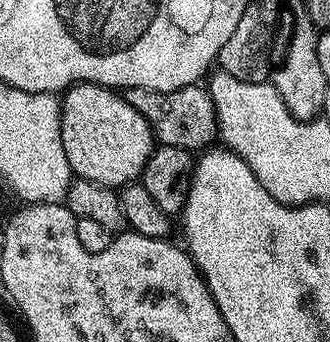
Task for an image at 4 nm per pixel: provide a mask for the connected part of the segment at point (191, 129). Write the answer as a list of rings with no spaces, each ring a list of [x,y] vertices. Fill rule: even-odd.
[[[205,86],[181,87],[178,91],[157,91],[127,87],[124,97],[144,121],[148,121],[150,132],[164,147],[185,147],[187,149],[206,149],[215,142],[219,134],[218,113],[209,90]],[[215,135],[215,139],[214,139]],[[214,139],[214,140],[213,140]]]

